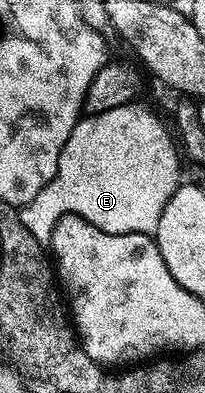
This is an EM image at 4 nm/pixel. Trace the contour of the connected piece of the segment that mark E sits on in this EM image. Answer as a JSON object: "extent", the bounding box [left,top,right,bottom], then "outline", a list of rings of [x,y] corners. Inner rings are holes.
{"extent":[19,105,182,243],"outline":[[[140,105],[110,108],[110,112],[88,114],[77,122],[74,132],[70,132],[70,140],[66,140],[58,156],[55,176],[44,185],[42,192],[38,192],[38,196],[34,196],[34,200],[27,202],[19,211],[22,224],[26,224],[28,231],[39,242],[51,243],[54,228],[67,214],[86,220],[94,228],[107,234],[155,235],[162,208],[166,208],[170,196],[182,182],[181,155],[173,135],[170,130],[168,135],[168,130],[160,123],[159,116]]]}

